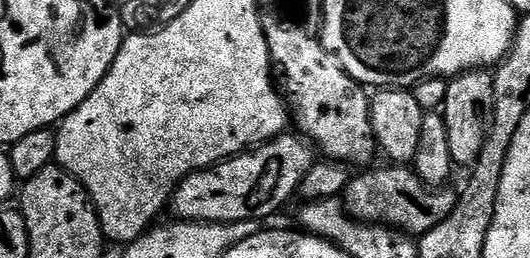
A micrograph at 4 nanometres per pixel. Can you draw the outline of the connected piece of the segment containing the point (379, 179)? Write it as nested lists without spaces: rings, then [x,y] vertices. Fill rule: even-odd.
[[[390,167],[366,173],[363,177],[351,176],[346,185],[344,204],[346,212],[352,217],[367,223],[385,223],[397,227],[410,235],[421,235],[432,231],[452,211],[458,202],[458,193],[450,187],[431,187],[425,185],[410,167]]]

